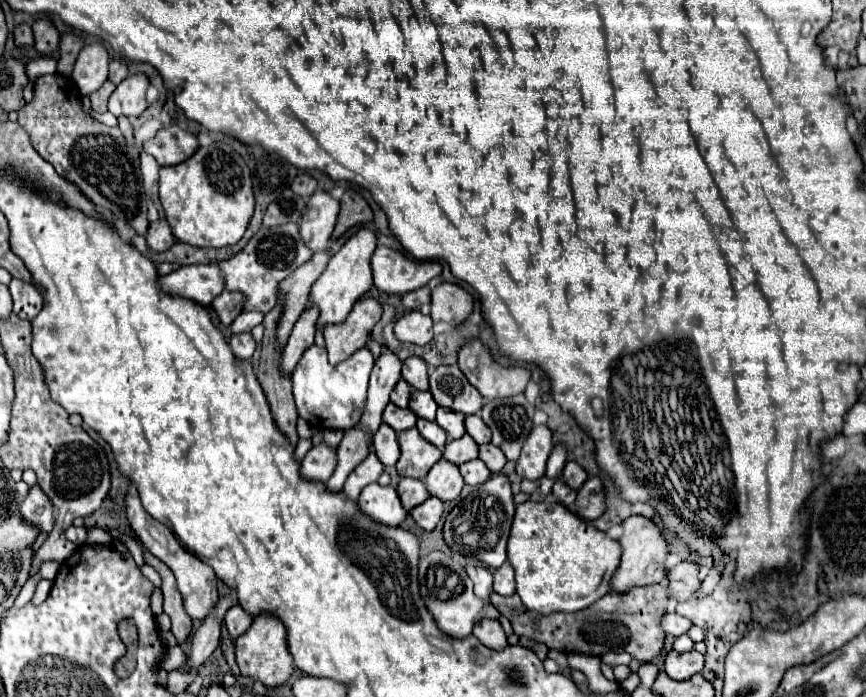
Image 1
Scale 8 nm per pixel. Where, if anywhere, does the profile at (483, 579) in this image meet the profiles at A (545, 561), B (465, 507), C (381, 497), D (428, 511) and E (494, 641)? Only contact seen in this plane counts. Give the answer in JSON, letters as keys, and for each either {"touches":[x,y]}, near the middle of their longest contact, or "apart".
{"A":"apart","B":{"touches":[480,561]},"C":"apart","D":"apart","E":"apart"}

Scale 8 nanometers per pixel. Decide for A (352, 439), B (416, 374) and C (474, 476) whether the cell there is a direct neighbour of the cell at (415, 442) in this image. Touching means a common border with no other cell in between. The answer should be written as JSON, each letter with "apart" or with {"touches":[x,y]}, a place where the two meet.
{"A":"apart","B":"apart","C":"apart"}

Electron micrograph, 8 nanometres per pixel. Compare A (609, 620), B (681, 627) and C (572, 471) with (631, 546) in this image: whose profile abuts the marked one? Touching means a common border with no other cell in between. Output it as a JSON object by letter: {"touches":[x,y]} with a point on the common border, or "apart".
{"A":{"touches":[630,588]},"B":"apart","C":"apart"}

